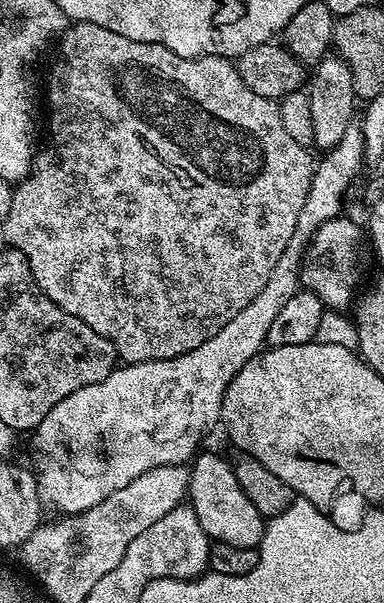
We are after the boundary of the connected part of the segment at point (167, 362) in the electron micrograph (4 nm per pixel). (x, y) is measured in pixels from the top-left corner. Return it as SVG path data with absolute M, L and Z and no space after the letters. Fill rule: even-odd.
M349 126L343 134L342 140L333 148L321 155L322 159L316 164L311 181L311 189L307 193L307 201L299 213L299 221L295 225L295 233L291 241L287 241L287 249L283 249L283 257L275 261L275 269L271 269L271 277L267 277L267 285L259 289L259 297L247 305L215 337L203 341L199 349L191 349L191 353L183 353L174 359L152 359L146 363L130 363L118 366L102 383L87 385L71 397L59 401L47 417L32 432L35 465L33 464L38 497L44 508L57 510L58 514L76 515L86 511L105 500L111 493L118 492L129 485L135 478L141 476L148 469L157 467L180 466L190 462L198 454L201 442L209 435L213 426L221 423L221 406L225 390L230 381L251 361L261 354L266 346L267 329L275 322L283 305L295 297L301 285L301 258L305 255L305 248L310 239L327 221L338 218L342 214L341 206L345 203L345 194L353 183L353 178L361 171L361 162L366 162L364 135L360 126Z

